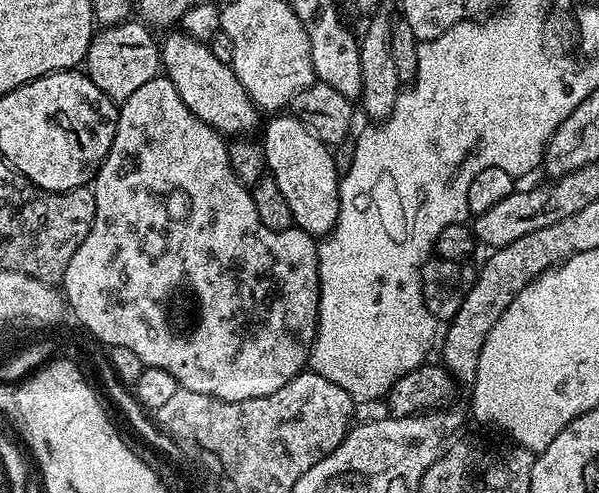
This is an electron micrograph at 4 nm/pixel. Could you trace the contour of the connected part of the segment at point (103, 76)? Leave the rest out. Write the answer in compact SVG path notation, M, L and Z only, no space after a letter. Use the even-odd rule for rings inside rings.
M129 18L122 24L101 27L93 35L84 56L83 67L94 86L102 90L102 94L106 94L111 100L123 102L130 98L130 94L134 94L134 90L139 90L161 71L160 46L157 37L154 38L151 34L153 35L149 25Z

